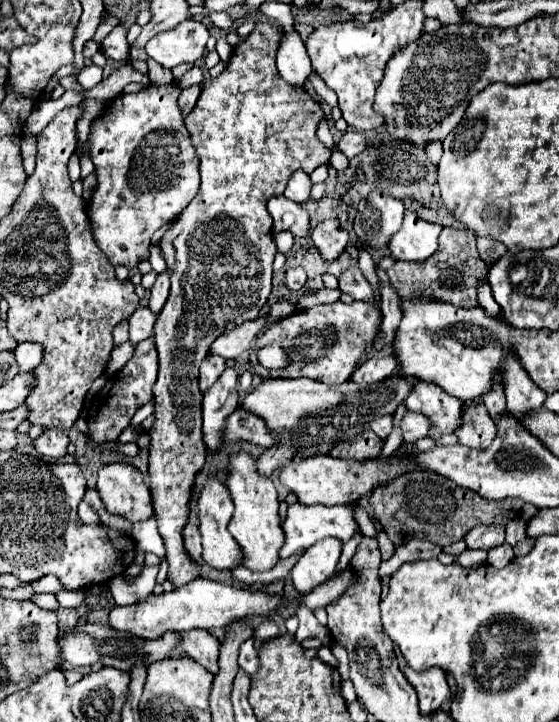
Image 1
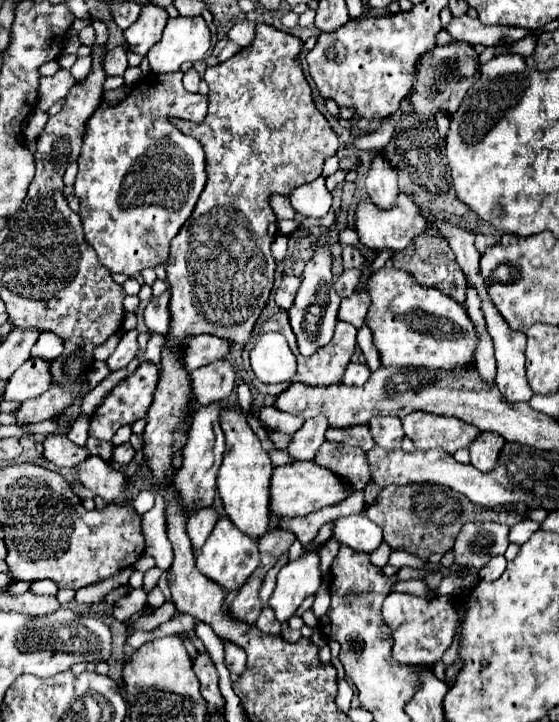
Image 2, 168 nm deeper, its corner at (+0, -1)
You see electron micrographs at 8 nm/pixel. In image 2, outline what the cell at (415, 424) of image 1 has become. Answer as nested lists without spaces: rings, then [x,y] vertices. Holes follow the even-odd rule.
[[[382,416],[382,418],[372,418],[368,422],[368,430],[372,440],[380,448],[400,448],[404,432],[402,432],[402,422],[394,420],[392,416]]]

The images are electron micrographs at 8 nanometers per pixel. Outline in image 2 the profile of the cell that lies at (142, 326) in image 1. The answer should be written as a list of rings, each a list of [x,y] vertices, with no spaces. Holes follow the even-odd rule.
[[[130,330],[130,332],[126,332],[126,334],[122,336],[122,340],[120,340],[120,344],[116,346],[114,354],[106,360],[110,372],[116,372],[116,370],[120,370],[120,368],[126,368],[128,362],[138,354],[136,336],[138,336],[136,330]]]

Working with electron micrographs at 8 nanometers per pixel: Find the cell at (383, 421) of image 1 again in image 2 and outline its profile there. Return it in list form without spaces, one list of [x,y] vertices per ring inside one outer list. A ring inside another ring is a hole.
[[[364,424],[358,426],[348,426],[348,428],[328,428],[326,430],[326,440],[328,442],[342,442],[342,444],[350,444],[350,446],[358,446],[364,452],[368,452],[374,442],[370,440],[370,432]]]

